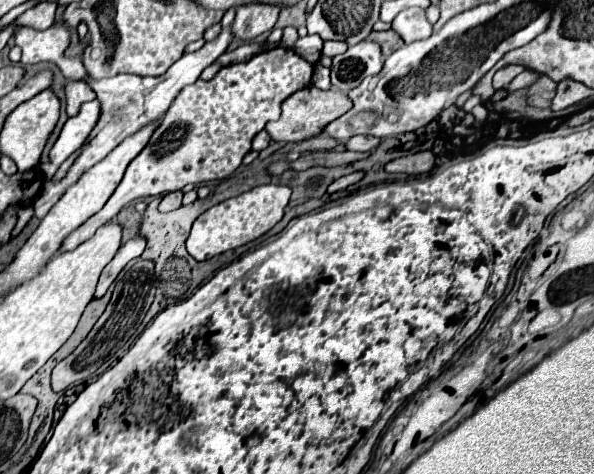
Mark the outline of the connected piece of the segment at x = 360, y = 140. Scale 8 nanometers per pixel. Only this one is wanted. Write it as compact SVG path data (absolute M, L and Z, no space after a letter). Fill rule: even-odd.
M354 135L350 137L344 147L350 149L350 151L370 151L374 147L378 147L380 139L378 137L370 137L370 135Z

